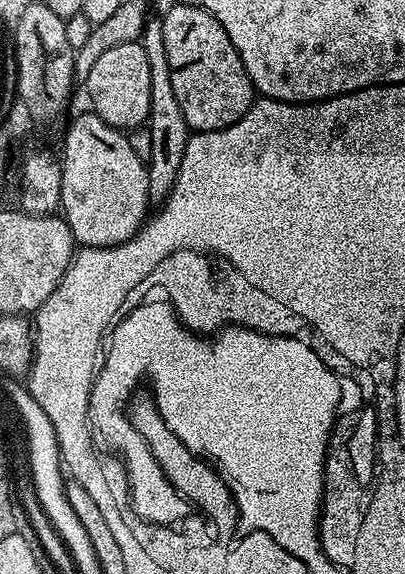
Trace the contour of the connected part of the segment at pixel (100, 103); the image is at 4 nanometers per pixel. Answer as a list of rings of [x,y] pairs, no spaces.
[[[140,42],[115,45],[91,65],[91,73],[83,80],[83,87],[89,90],[92,110],[103,121],[118,129],[132,129],[142,126],[149,118],[151,105],[151,69],[147,65],[147,53]]]

